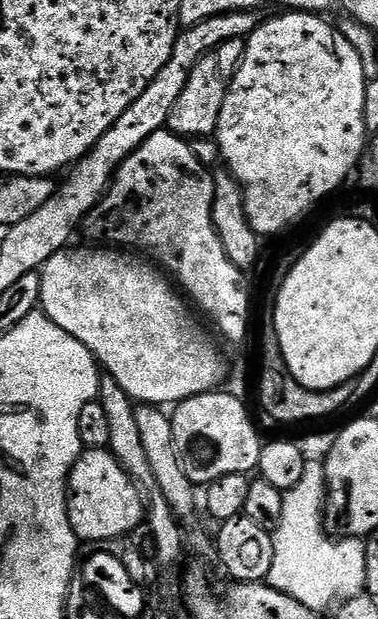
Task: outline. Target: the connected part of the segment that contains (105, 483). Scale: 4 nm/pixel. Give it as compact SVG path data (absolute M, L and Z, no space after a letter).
M83 449L78 463L70 469L66 507L70 527L83 543L103 542L109 538L125 539L126 534L143 525L146 517L142 491L109 449Z

